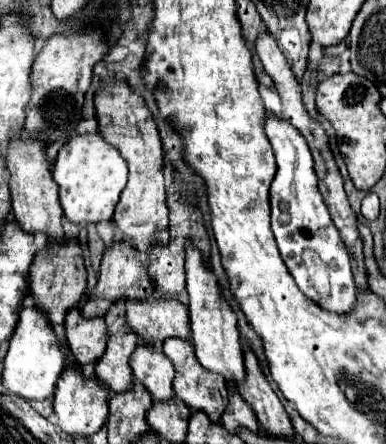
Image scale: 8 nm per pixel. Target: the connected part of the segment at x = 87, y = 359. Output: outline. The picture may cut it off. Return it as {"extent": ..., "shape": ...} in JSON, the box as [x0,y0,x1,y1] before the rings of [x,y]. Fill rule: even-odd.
{"extent":[65,306,107,366],"shape":[[[77,306],[67,312],[65,330],[67,330],[67,344],[81,366],[91,366],[103,356],[107,344],[105,318],[85,320]]]}

